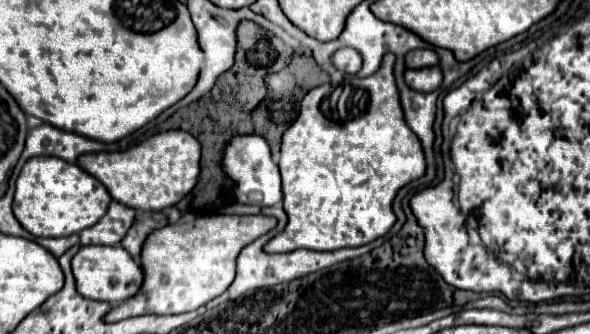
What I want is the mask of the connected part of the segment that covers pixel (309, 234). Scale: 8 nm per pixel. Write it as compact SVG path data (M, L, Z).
M387 53L377 73L361 79L357 75L345 77L339 87L325 83L311 89L303 101L299 117L283 133L281 143L281 179L283 179L283 209L289 217L283 233L275 235L267 245L267 253L295 251L301 247L313 251L333 251L341 247L361 247L373 239L385 235L393 223L395 213L391 209L395 193L413 179L425 173L425 159L419 139L407 129L399 91L393 77L395 55Z

